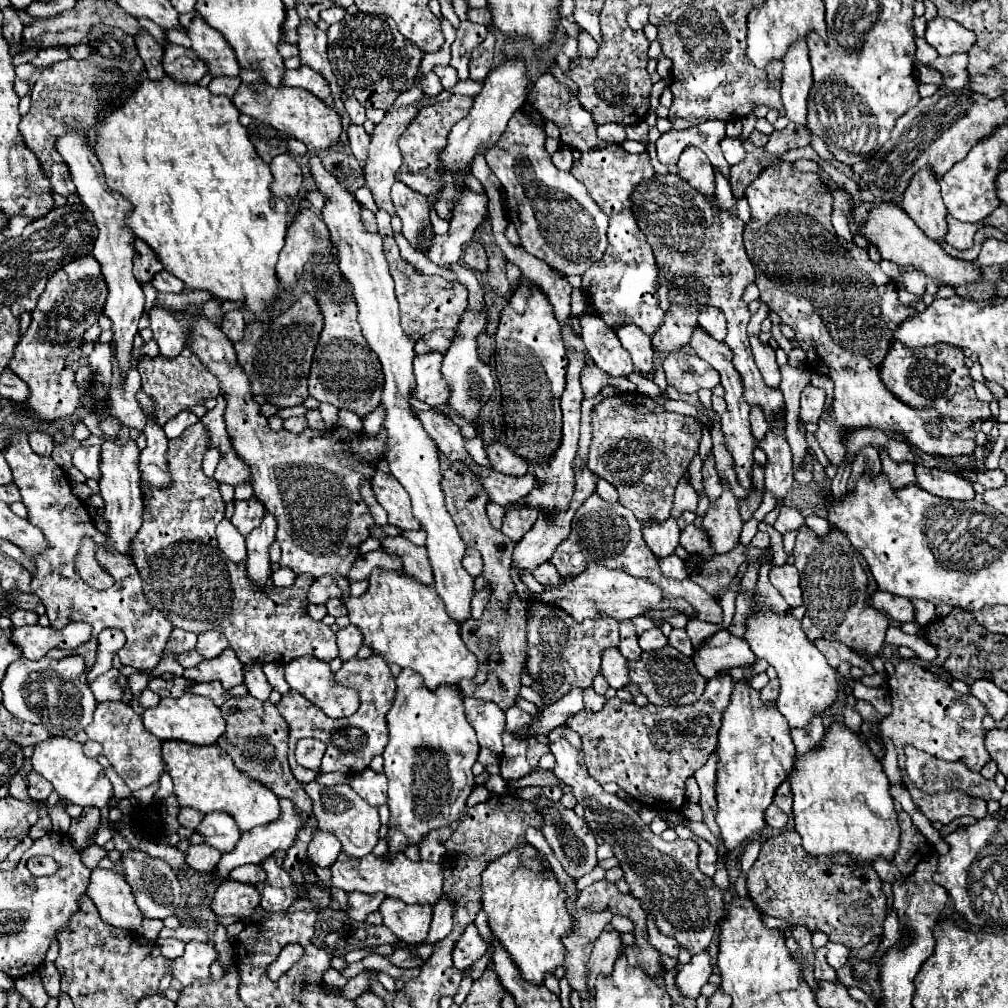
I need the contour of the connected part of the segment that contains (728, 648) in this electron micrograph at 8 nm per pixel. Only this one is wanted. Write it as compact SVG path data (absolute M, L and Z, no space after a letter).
M721 630L713 634L709 640L705 640L705 644L693 654L693 662L699 674L711 680L717 674L717 670L751 666L757 662L757 658L745 640L733 636L727 630Z

